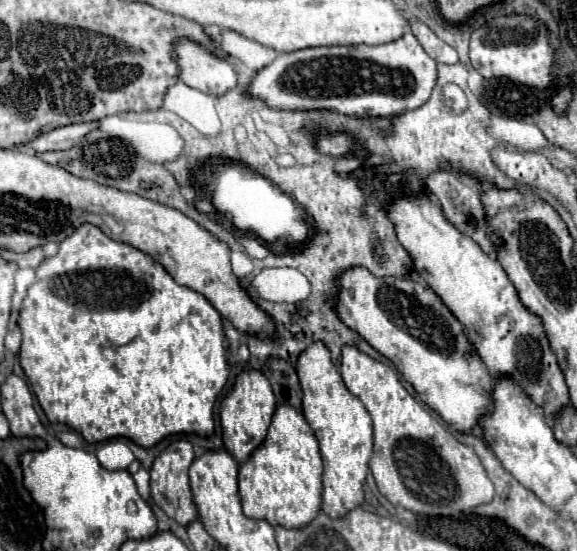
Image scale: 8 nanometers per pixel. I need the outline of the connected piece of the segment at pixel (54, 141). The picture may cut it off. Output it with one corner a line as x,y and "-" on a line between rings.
98,122
62,126
62,128
50,130
48,134
42,134
42,136
34,138
34,140
28,142
26,146
28,146
28,148
34,148
36,152
46,152
46,150
70,150
72,146
76,146
76,144
80,142
82,136
90,134
96,126
98,126

